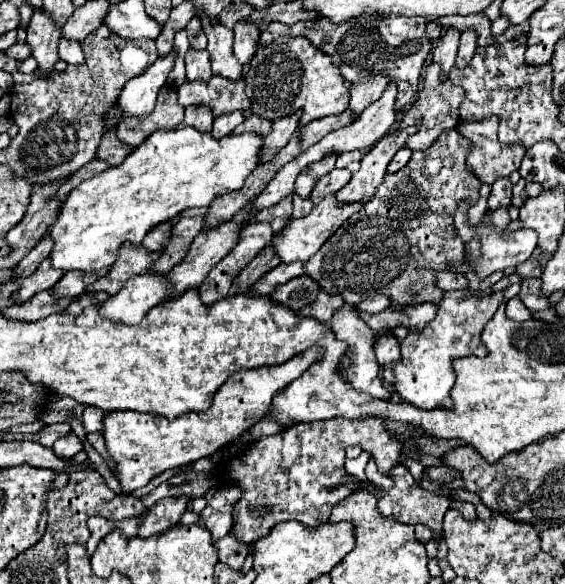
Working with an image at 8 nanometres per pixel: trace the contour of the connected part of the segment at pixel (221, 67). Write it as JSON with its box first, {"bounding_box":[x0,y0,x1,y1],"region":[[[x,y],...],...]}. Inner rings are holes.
{"bounding_box":[202,18,242,80],"region":[[[202,18],[202,28],[208,36],[208,52],[212,62],[212,74],[228,80],[242,78],[242,64],[232,54],[232,30],[218,24],[218,20]]]}

